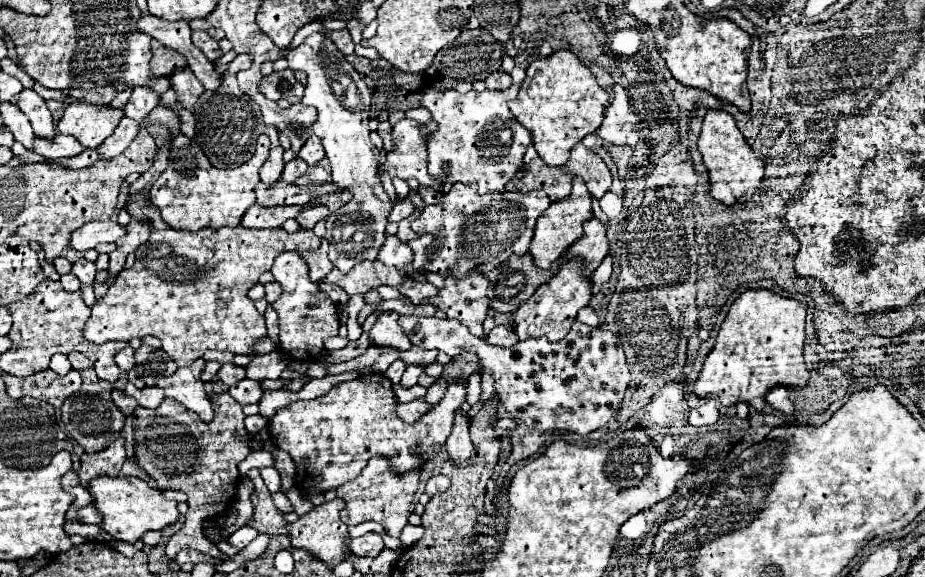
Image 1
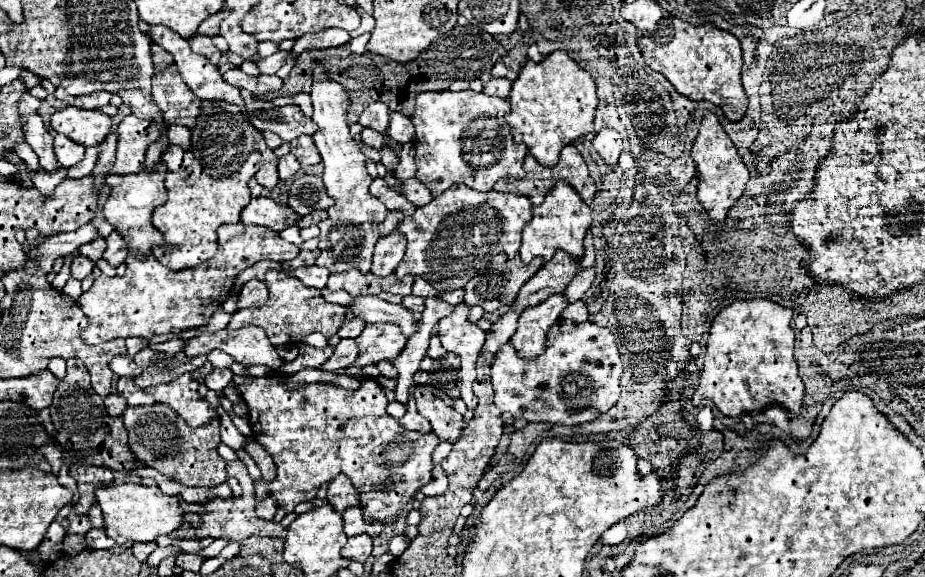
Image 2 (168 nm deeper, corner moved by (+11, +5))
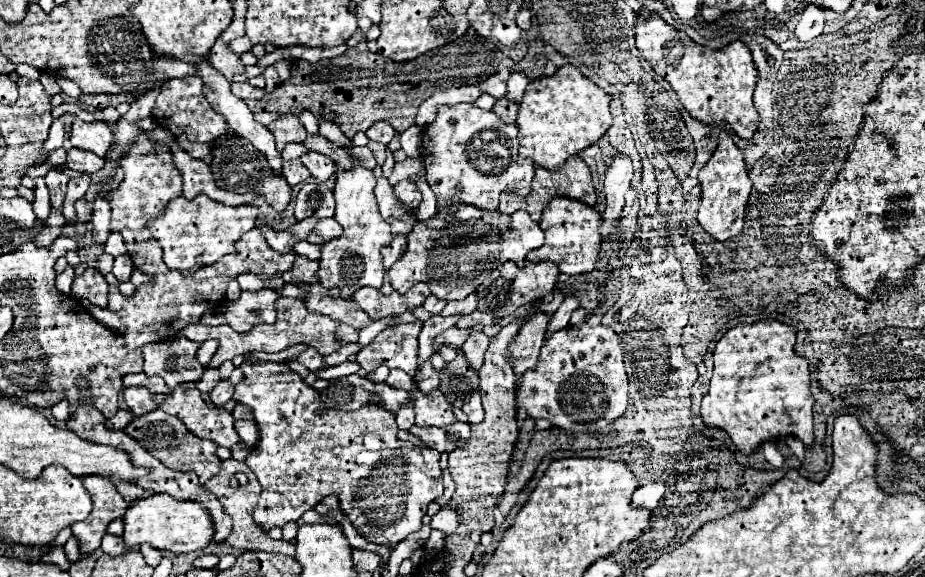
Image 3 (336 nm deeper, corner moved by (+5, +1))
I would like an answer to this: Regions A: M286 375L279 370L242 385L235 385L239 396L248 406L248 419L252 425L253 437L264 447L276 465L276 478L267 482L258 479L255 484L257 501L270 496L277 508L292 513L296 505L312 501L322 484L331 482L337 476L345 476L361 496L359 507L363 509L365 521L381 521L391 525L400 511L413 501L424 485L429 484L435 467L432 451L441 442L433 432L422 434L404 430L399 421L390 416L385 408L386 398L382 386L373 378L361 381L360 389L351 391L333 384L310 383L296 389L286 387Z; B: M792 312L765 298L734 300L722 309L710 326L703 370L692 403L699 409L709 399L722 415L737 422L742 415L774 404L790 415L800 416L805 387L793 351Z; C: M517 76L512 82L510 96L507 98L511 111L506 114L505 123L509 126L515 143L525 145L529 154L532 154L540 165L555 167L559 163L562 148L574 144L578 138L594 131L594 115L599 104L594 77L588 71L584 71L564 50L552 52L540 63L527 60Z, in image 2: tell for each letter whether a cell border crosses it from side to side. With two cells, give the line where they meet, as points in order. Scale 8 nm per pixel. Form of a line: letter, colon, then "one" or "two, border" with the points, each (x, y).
A: one
B: one
C: one

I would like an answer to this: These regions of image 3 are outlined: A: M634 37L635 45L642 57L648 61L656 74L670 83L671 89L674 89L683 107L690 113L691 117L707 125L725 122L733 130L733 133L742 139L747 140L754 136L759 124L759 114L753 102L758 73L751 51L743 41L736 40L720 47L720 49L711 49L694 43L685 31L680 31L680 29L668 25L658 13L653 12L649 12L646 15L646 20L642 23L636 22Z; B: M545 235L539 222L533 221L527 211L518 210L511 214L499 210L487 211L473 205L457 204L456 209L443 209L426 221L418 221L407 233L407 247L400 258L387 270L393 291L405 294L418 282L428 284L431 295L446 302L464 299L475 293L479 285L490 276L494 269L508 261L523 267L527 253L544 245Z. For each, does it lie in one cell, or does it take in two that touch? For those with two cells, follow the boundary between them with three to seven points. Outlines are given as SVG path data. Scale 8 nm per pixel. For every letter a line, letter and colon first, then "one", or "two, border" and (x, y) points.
A: one
B: one

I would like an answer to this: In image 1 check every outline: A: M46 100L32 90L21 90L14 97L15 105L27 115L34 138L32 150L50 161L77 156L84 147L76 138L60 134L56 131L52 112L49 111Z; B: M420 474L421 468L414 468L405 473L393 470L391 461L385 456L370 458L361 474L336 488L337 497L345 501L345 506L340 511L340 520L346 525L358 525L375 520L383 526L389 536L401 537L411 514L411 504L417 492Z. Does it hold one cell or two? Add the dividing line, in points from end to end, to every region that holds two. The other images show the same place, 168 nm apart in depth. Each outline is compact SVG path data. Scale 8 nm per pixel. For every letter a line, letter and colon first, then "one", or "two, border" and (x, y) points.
A: two, border (56, 131), (50, 138), (43, 135), (34, 135)
B: one

